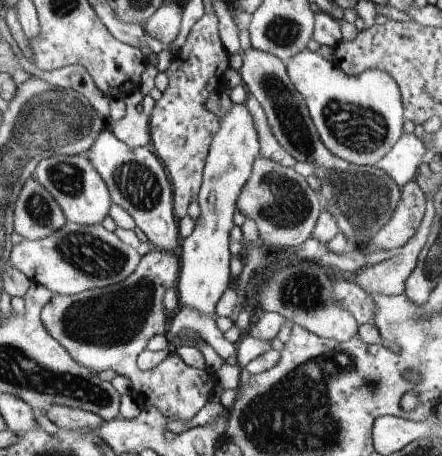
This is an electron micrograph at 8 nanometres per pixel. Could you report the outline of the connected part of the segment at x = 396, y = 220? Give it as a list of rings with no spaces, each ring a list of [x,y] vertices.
[[[415,179],[402,186],[401,201],[397,203],[389,221],[366,243],[366,250],[391,250],[399,248],[416,231],[424,211],[424,197]]]

